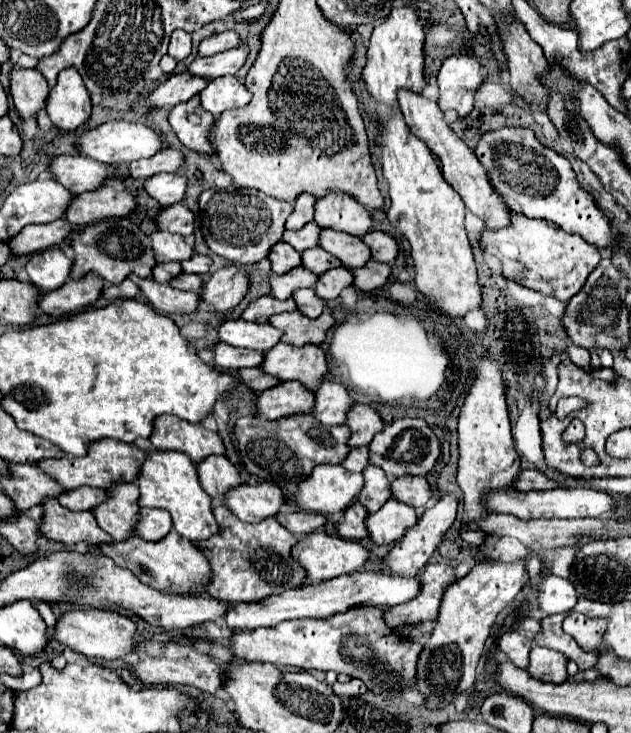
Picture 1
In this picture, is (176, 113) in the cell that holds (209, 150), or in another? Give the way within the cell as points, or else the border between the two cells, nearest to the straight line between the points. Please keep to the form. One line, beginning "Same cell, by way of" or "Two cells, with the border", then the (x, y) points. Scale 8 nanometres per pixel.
Same cell, by way of (195, 135), (182, 123)

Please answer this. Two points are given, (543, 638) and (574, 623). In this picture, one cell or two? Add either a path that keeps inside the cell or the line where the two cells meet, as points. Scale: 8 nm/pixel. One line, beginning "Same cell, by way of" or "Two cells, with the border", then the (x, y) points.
Two cells, with the border (564, 615), (562, 629), (569, 636), (572, 636), (583, 650), (593, 651), (601, 648)

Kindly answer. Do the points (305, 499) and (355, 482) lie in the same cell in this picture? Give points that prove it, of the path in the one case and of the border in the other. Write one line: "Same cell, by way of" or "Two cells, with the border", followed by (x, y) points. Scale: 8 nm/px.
Same cell, by way of (308, 495), (334, 496)

